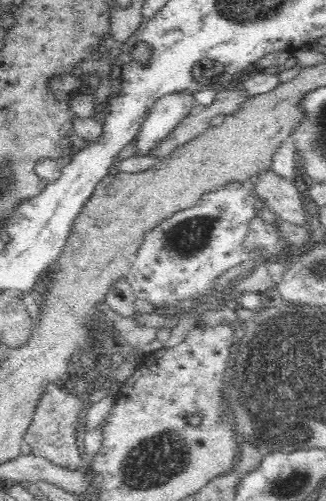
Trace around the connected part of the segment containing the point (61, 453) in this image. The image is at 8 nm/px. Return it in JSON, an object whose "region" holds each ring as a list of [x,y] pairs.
{"region":[[[49,383],[47,386],[46,393],[38,403],[34,420],[24,434],[23,442],[32,448],[33,455],[44,457],[54,465],[72,470],[87,470],[80,457],[80,449],[76,445],[78,417],[80,417],[80,411],[85,408],[86,396],[66,393],[59,389],[59,386],[56,383]]]}

